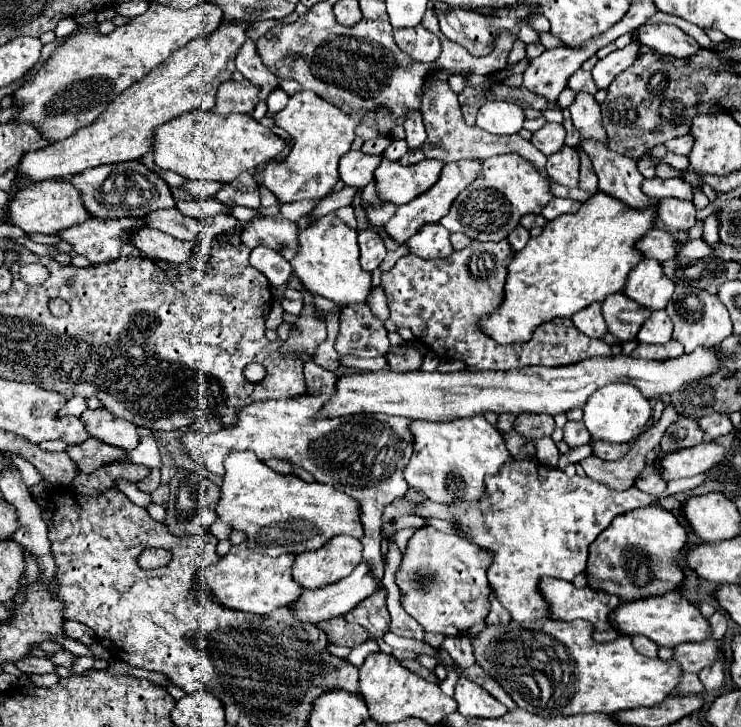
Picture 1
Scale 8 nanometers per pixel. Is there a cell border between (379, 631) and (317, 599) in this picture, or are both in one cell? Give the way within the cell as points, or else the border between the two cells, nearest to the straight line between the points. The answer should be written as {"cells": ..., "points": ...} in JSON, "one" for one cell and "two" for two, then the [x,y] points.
{"cells":"two","points":[[344,616],[359,605],[361,601],[364,601],[369,595],[376,593],[378,590]]}

